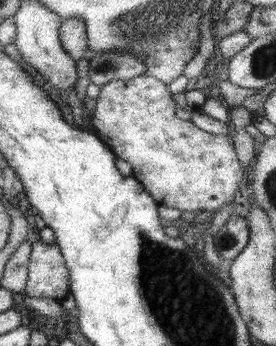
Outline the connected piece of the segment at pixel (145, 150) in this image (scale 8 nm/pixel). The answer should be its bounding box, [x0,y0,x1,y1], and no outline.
[90,74,244,212]

